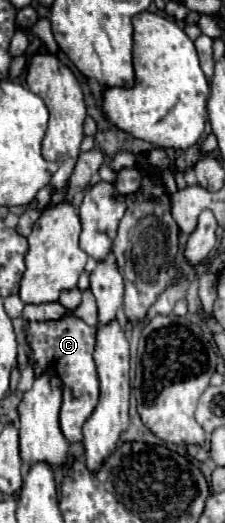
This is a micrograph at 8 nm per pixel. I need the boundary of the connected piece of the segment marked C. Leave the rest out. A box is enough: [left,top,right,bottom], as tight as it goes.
[28,317,100,443]

